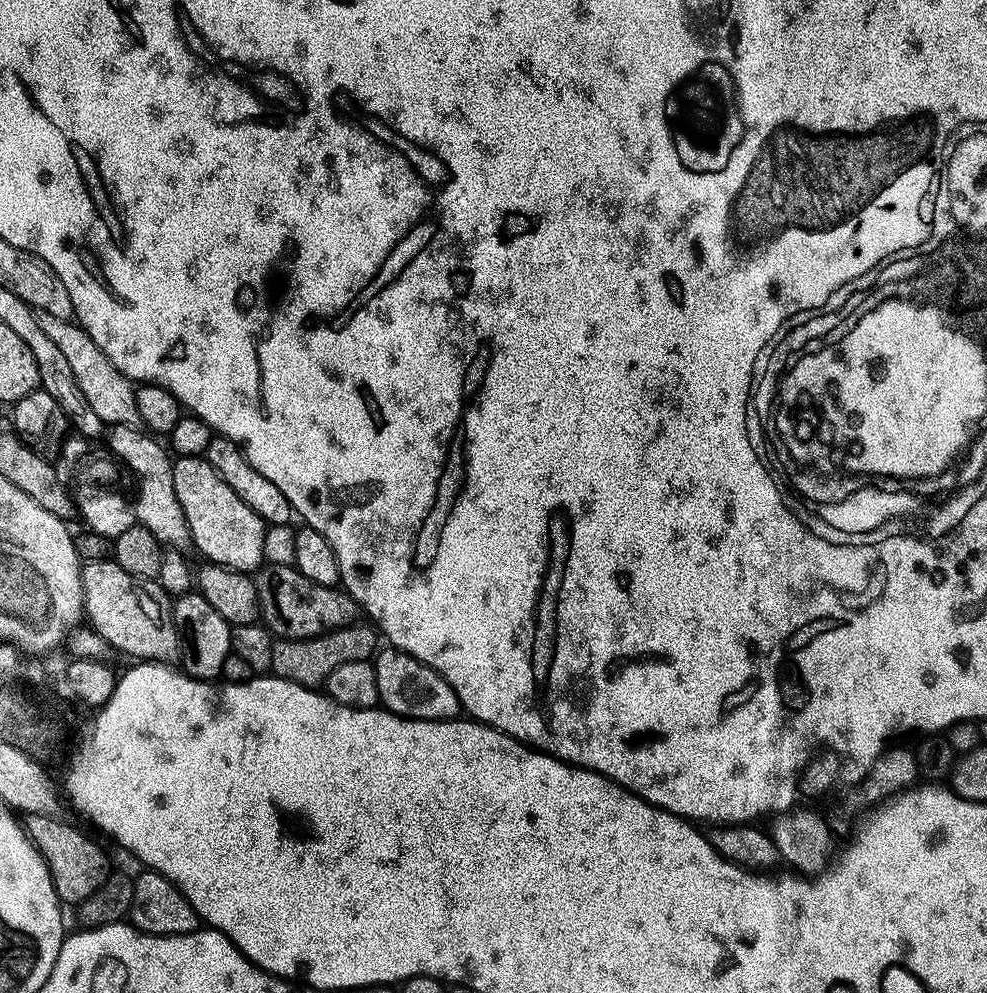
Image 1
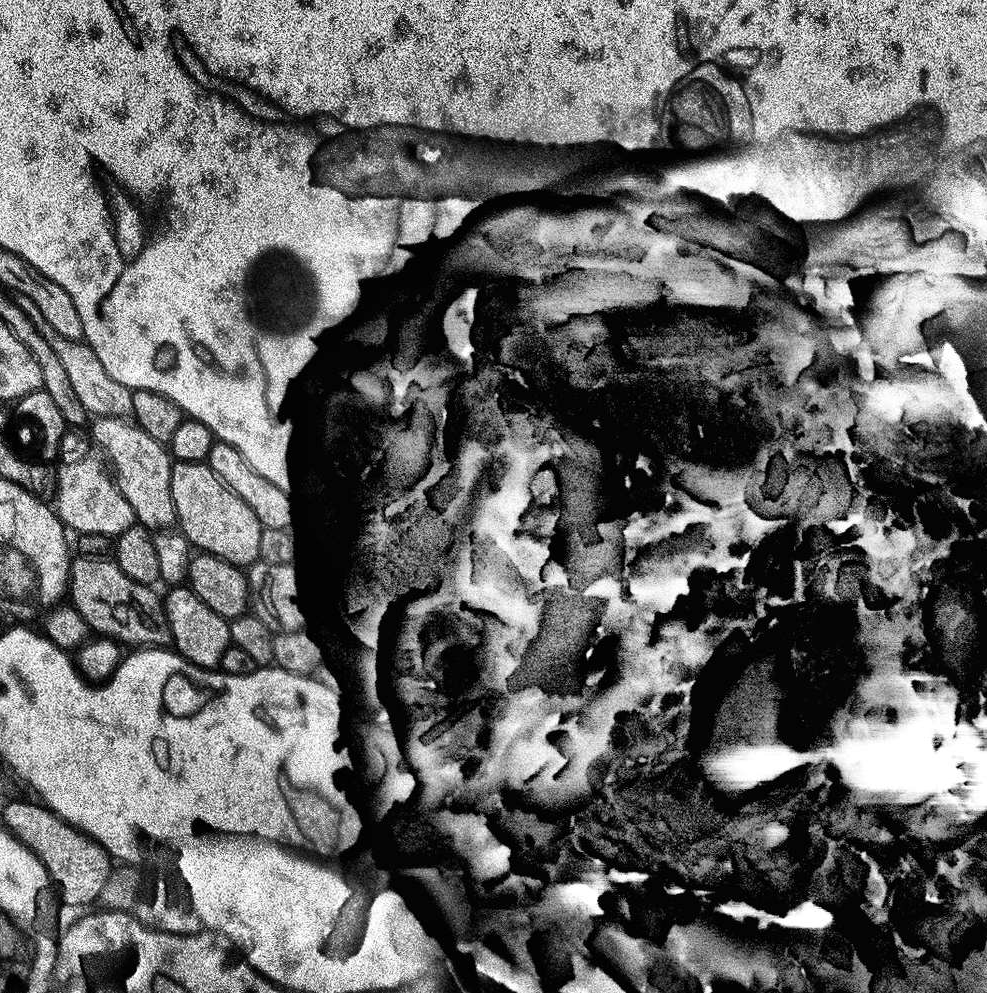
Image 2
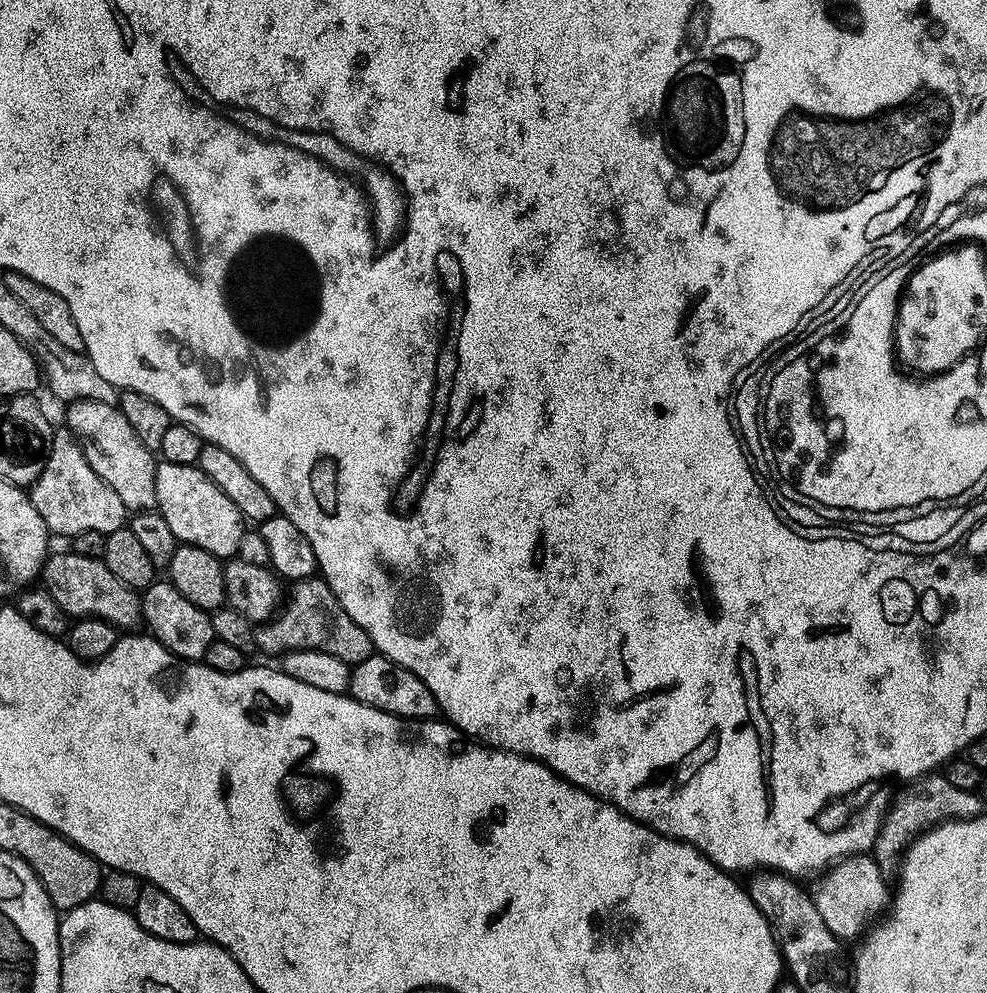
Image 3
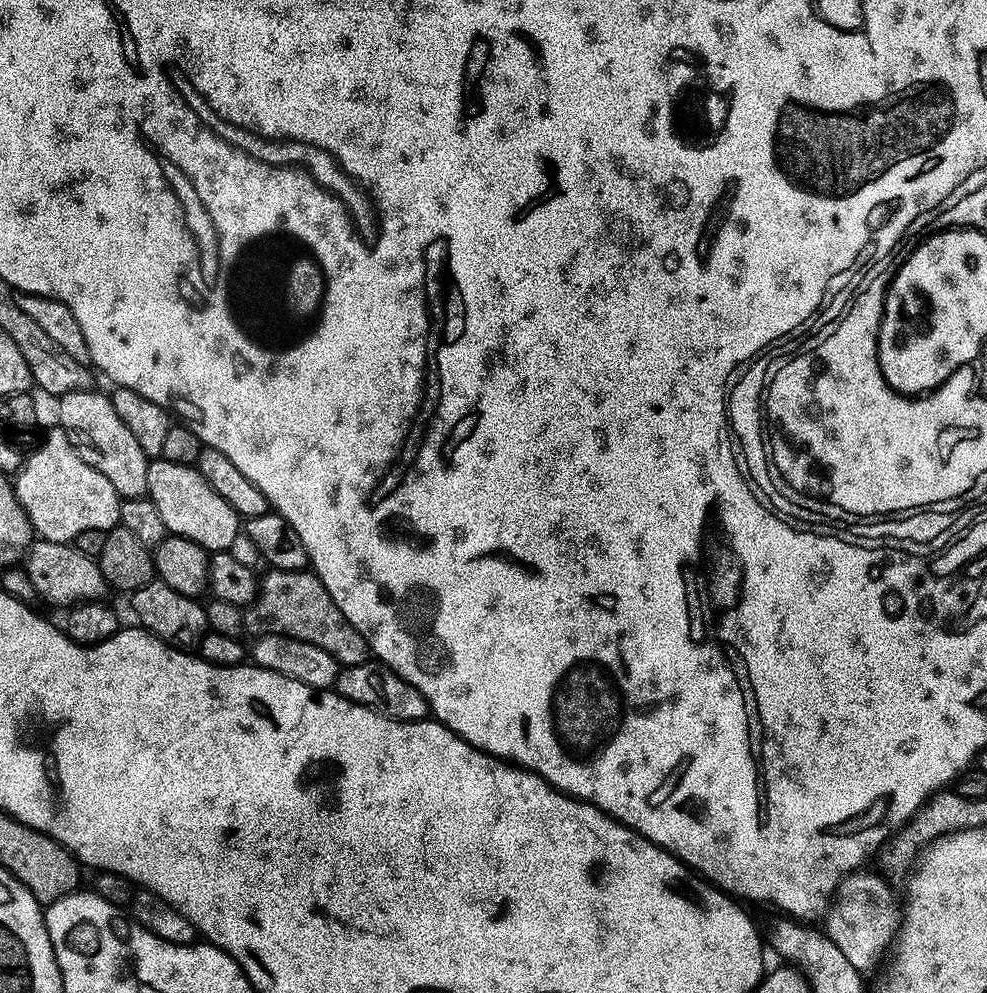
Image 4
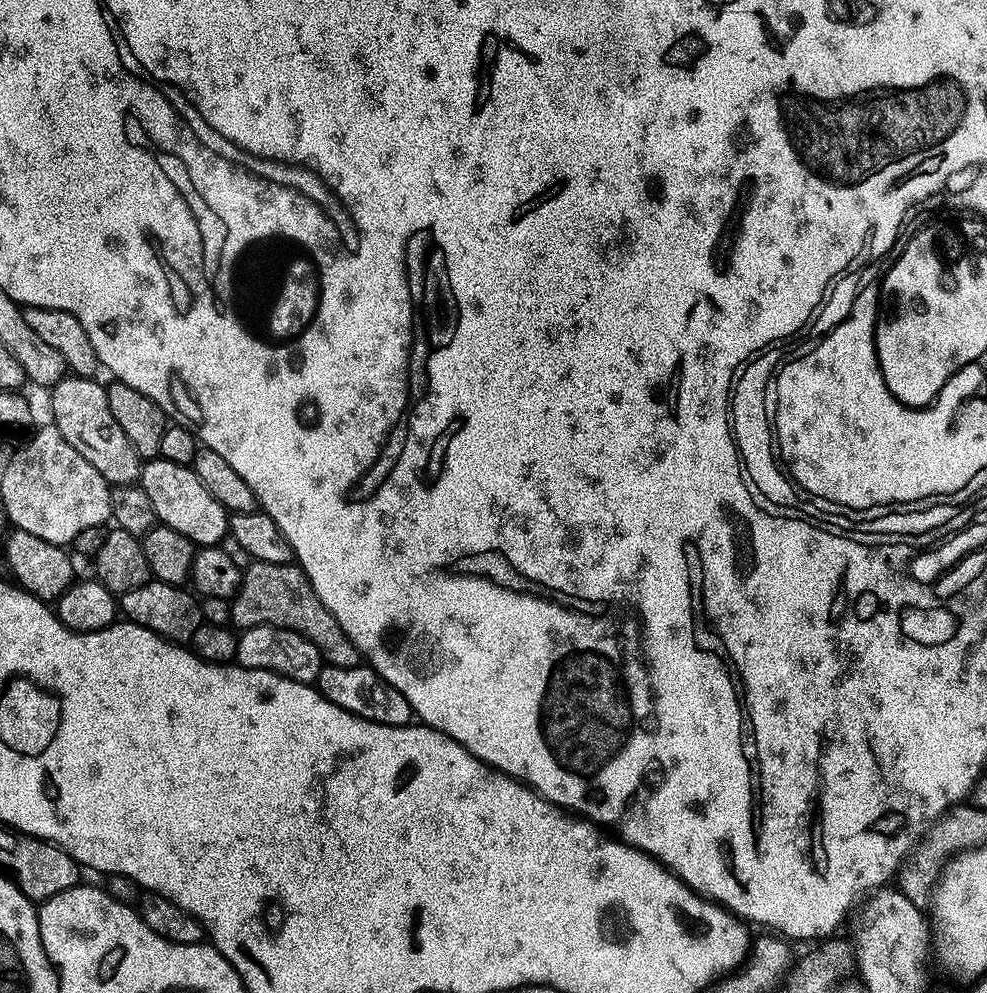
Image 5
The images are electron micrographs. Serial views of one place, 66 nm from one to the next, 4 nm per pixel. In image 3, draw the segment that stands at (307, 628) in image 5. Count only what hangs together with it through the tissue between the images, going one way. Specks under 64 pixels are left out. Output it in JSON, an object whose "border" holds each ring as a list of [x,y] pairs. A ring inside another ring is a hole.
{"border":[[[319,575],[306,578],[303,582],[291,585],[292,593],[287,593],[278,615],[271,622],[260,622],[254,628],[254,642],[262,653],[276,652],[283,654],[294,650],[322,650],[322,654],[334,654],[334,658],[342,658],[349,666],[366,662],[374,654],[370,634],[342,610],[338,598],[334,598],[334,590],[323,583]]]}

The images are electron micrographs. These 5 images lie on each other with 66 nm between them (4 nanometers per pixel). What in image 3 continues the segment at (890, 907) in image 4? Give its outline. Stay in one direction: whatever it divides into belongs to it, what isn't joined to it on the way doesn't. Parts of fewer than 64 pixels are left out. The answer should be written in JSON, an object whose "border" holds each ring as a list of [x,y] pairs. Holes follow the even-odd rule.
{"border":[[[871,855],[846,856],[815,881],[817,884],[810,888],[811,900],[822,915],[823,924],[838,940],[857,939],[869,927],[870,920],[889,907],[890,884],[884,880],[887,880],[885,873],[880,871]]]}

